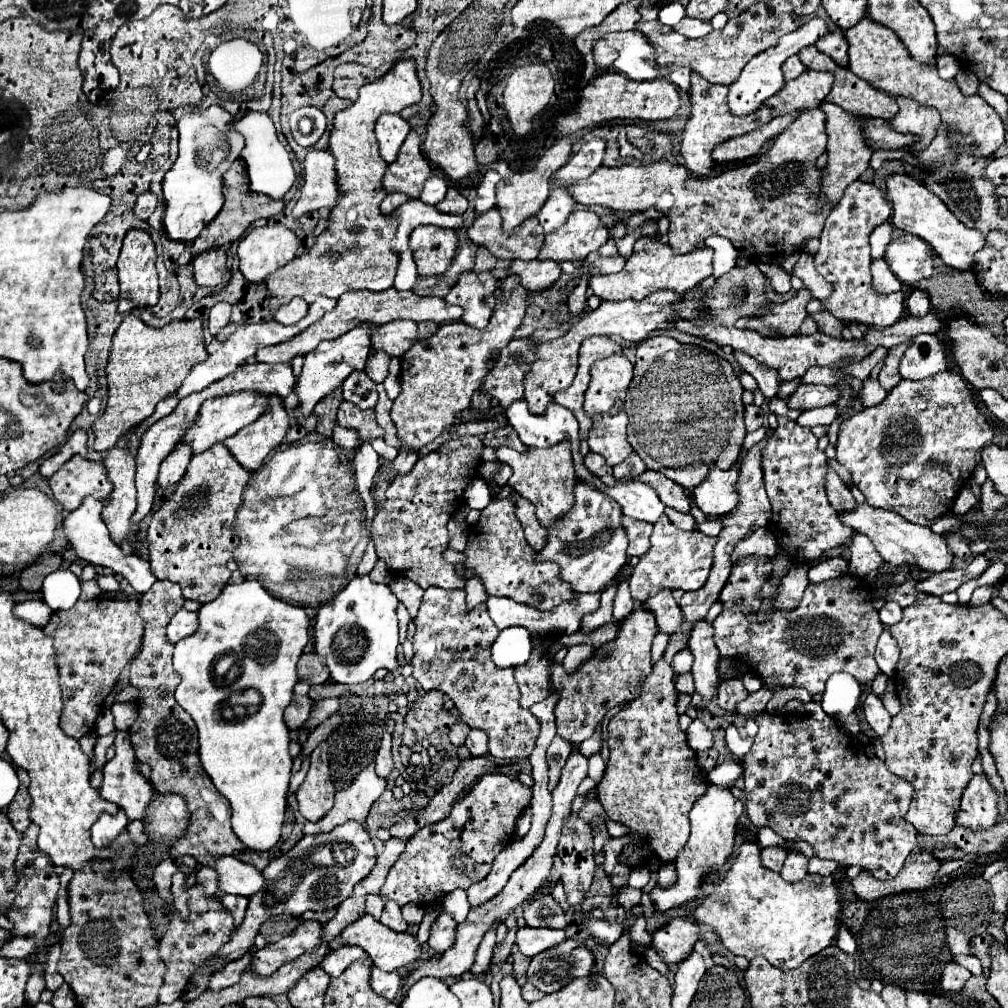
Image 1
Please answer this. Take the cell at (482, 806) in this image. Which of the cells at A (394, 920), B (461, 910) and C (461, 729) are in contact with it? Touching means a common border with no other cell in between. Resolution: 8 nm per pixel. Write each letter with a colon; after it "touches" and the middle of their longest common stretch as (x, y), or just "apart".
A: touches (394, 901)
B: touches (454, 890)
C: apart

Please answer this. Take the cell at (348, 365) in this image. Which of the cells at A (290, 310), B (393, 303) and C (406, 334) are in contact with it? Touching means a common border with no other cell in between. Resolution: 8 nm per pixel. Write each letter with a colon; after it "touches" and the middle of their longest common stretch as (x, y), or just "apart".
A: apart
B: touches (339, 337)
C: touches (371, 337)

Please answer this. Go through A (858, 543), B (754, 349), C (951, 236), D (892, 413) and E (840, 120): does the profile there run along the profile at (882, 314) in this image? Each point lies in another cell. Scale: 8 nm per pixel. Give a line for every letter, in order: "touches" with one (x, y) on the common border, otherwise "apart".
A: apart
B: touches (886, 326)
C: touches (889, 204)
D: apart
E: touches (843, 192)

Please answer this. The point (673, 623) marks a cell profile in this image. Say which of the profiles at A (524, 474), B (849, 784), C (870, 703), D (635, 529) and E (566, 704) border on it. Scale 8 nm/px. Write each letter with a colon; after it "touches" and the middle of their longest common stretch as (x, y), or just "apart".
A: apart
B: apart
C: apart
D: apart
E: touches (650, 613)

